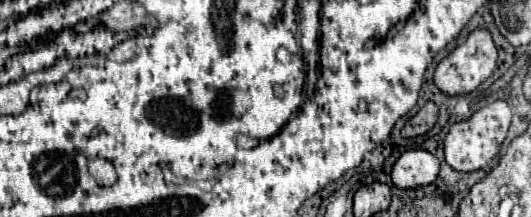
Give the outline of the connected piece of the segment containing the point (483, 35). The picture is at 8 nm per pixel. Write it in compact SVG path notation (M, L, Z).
M475 30L461 46L457 46L445 60L439 62L435 70L435 86L447 96L471 94L495 72L495 68L497 68L497 48L491 40L491 34L487 30Z

